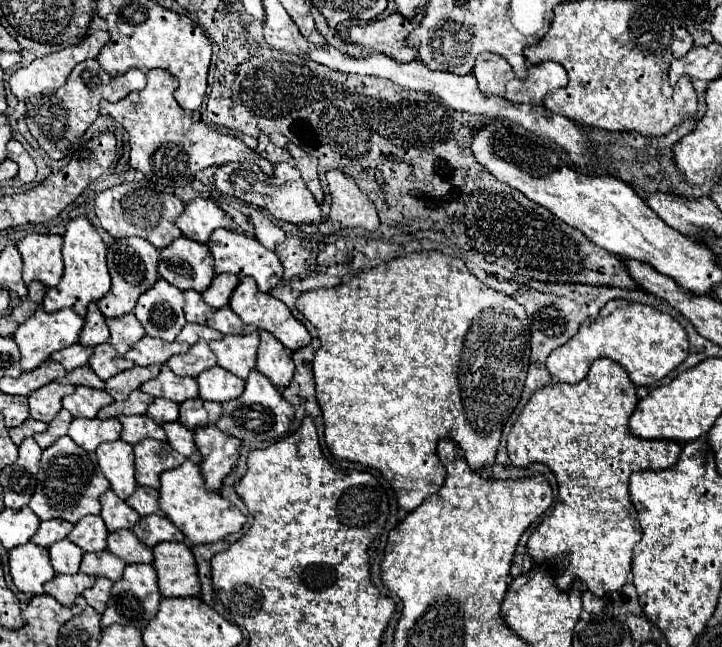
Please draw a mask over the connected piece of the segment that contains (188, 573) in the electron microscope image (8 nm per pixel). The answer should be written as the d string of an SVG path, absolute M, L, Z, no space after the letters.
M158 543L154 549L154 567L158 571L158 587L162 597L198 597L200 579L194 555L186 543Z

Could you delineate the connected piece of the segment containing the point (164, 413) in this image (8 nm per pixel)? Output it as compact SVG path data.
M154 399L154 403L148 407L148 417L154 419L158 425L168 421L178 421L178 409L180 405L170 399Z

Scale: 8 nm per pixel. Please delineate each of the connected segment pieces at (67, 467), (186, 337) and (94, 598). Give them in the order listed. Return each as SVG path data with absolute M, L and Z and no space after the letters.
M68 435L60 437L54 445L42 451L38 485L28 503L28 507L42 519L64 519L70 523L78 523L86 515L100 513L100 495L110 489L106 477L102 477L98 469L98 461L94 453L78 447Z
M188 323L176 337L176 341L182 341L182 343L198 343L198 341L214 341L214 339L220 339L222 333L218 333L216 329L210 329L208 325L198 325L198 323Z
M98 577L96 579L96 585L86 589L86 593L82 593L86 597L86 601L98 611L98 613L104 613L106 609L106 603L108 603L108 597L110 597L110 589L112 589L112 581L104 579L104 577Z

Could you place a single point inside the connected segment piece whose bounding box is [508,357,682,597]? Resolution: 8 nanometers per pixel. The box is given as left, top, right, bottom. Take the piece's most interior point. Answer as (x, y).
(580, 431)

